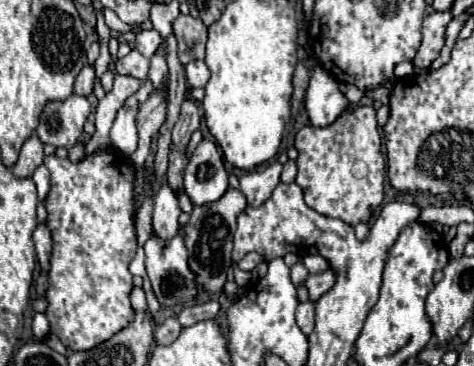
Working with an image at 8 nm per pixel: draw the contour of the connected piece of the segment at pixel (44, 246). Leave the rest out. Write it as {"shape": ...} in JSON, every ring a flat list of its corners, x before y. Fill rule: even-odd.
{"shape":[[39,225,33,233,33,241,35,241,35,251,37,251,37,259,41,265,41,271,49,271,49,255,51,255,51,233,45,225]]}

